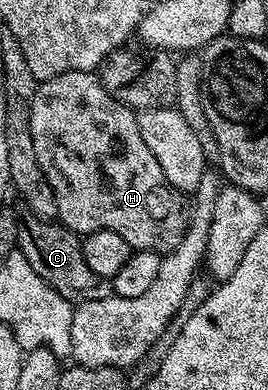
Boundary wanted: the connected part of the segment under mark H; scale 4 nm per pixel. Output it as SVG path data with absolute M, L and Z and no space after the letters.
M72 71L41 82L36 95L32 99L32 115L30 116L32 143L36 146L36 159L40 159L40 171L44 171L44 175L48 179L48 187L52 187L52 195L56 195L57 220L65 225L67 229L79 235L100 231L101 229L116 231L116 235L123 237L129 243L131 250L134 251L153 249L159 255L171 253L176 245L180 243L182 236L186 234L187 202L182 202L185 201L183 194L179 193L177 189L173 189L168 183L168 179L164 179L164 171L160 171L160 163L156 163L152 151L147 151L147 153L136 151L136 137L128 137L128 129L126 129L128 119L106 119L106 103L100 103L101 85L99 78L93 72Z

